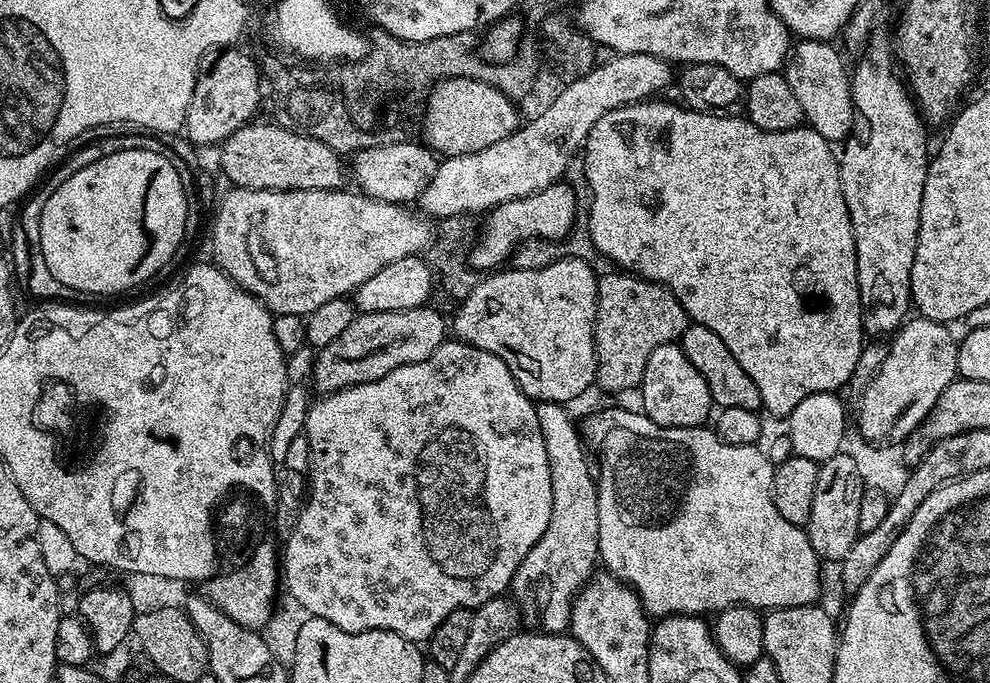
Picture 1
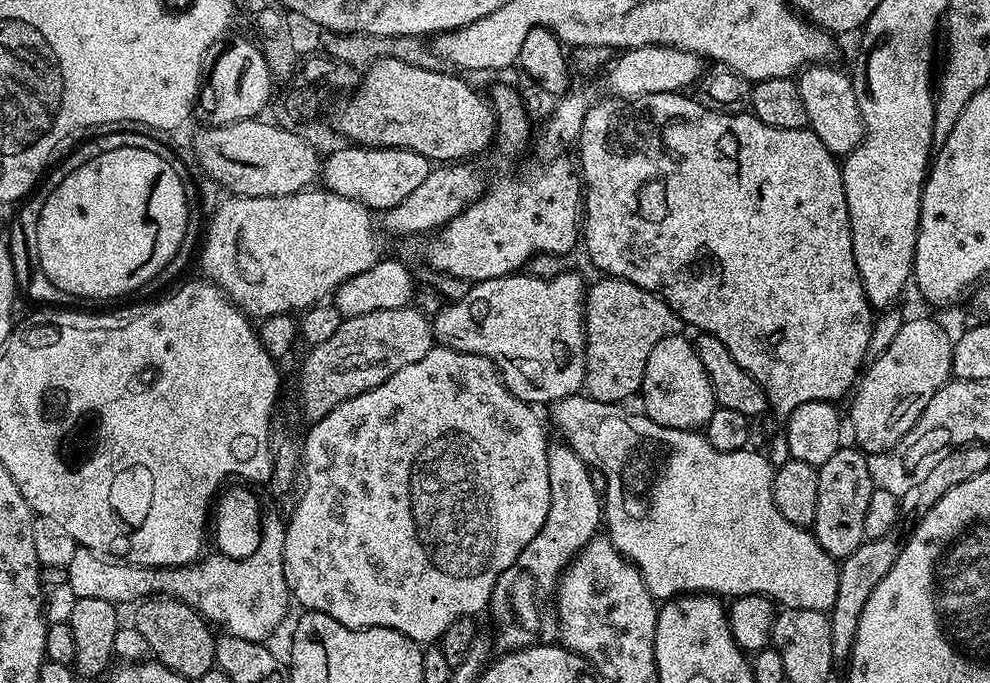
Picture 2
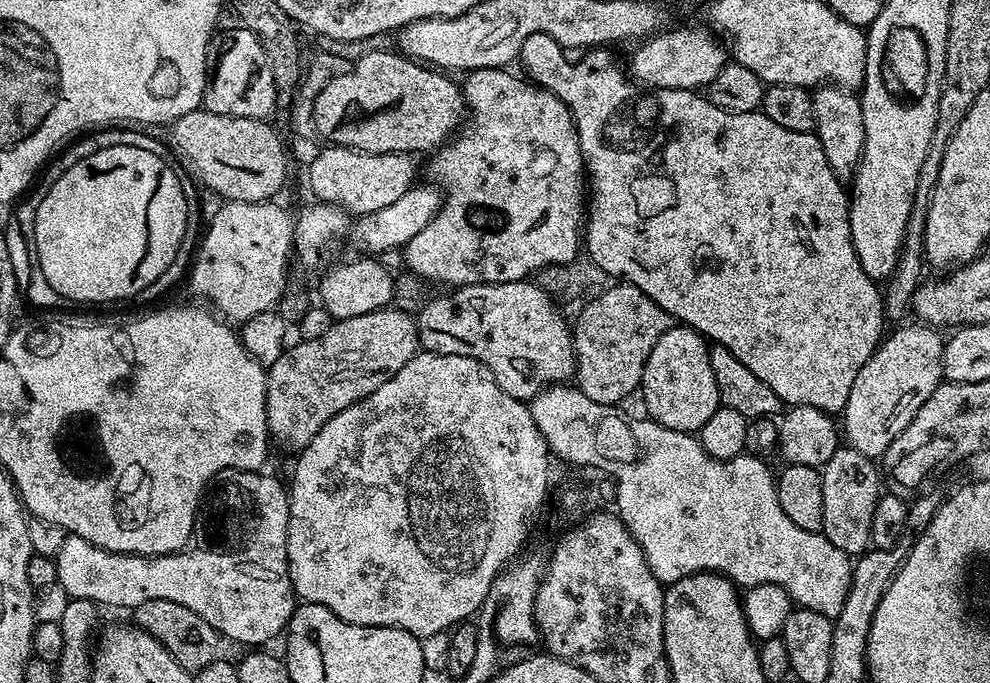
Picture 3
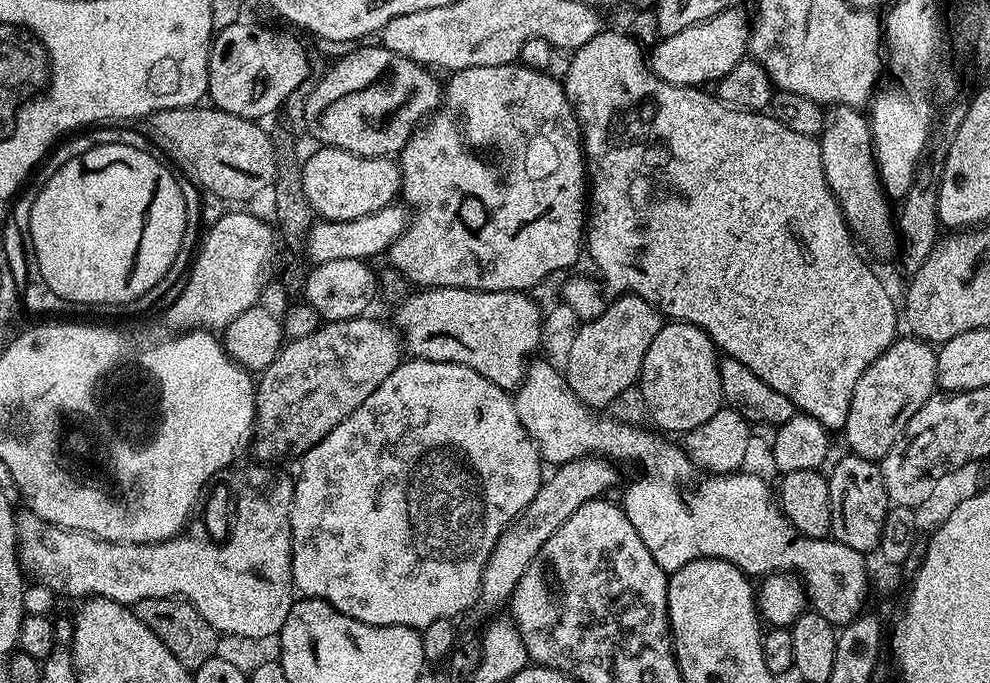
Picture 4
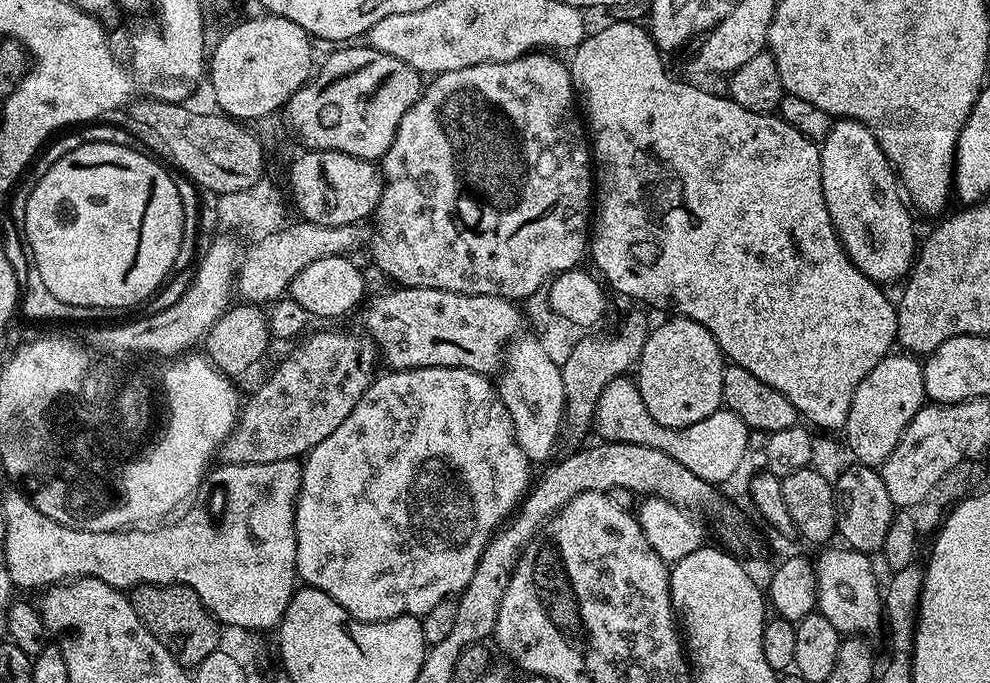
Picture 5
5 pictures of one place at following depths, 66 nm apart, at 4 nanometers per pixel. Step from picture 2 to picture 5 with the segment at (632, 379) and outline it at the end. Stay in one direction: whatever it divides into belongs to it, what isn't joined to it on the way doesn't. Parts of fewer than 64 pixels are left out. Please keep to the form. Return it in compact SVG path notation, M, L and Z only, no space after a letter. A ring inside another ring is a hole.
M632 312L616 328L613 336L585 335L583 340L574 346L570 358L560 365L562 390L564 391L564 423L562 425L562 444L572 450L581 443L580 440L593 427L592 415L596 412L596 403L614 378L631 373L640 363L642 346L650 331L650 323L640 312Z

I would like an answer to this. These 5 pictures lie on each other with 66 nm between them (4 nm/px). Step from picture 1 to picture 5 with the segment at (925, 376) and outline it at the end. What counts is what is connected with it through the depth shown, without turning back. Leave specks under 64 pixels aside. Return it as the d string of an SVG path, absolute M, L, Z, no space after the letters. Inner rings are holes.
M912 354L896 355L884 356L882 362L878 362L878 366L874 366L874 370L870 370L870 374L866 374L862 382L858 382L858 390L854 390L854 398L850 402L846 425L846 433L848 432L846 447L861 464L879 466L886 458L890 458L894 446L898 446L898 438L902 438L902 430L906 430L910 418L914 418L914 414L918 414L918 410L926 403L923 363Z

